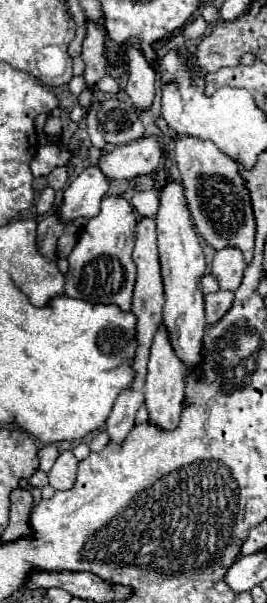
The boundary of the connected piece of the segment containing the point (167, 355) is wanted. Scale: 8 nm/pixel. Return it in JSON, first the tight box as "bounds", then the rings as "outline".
{"bounds":[145,326,185,430],"outline":[[[165,326],[159,328],[159,332],[153,338],[149,366],[147,366],[147,378],[145,378],[145,406],[149,412],[149,422],[163,430],[175,430],[179,426],[179,416],[185,402],[185,368],[179,364],[179,358],[175,356]]]}

